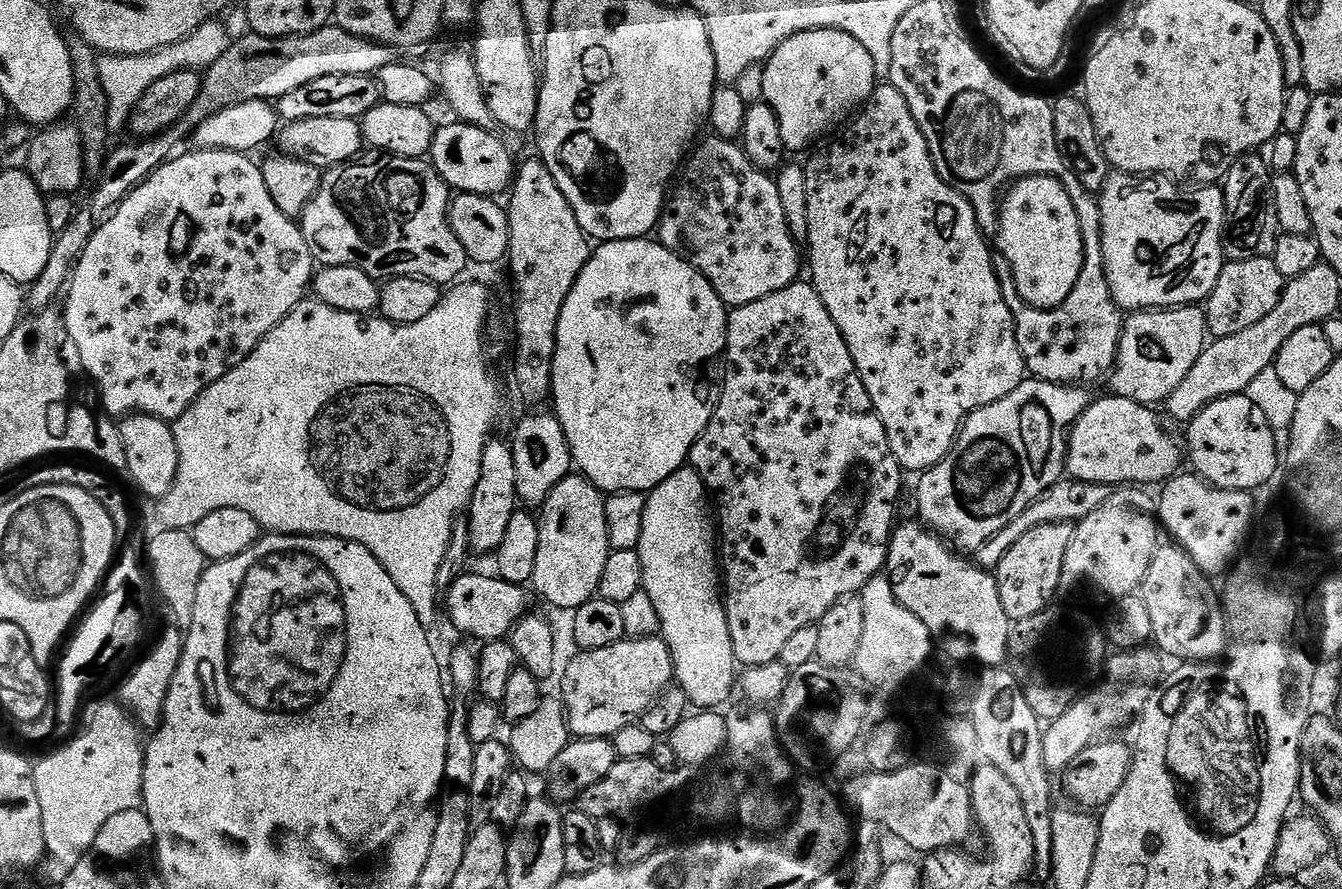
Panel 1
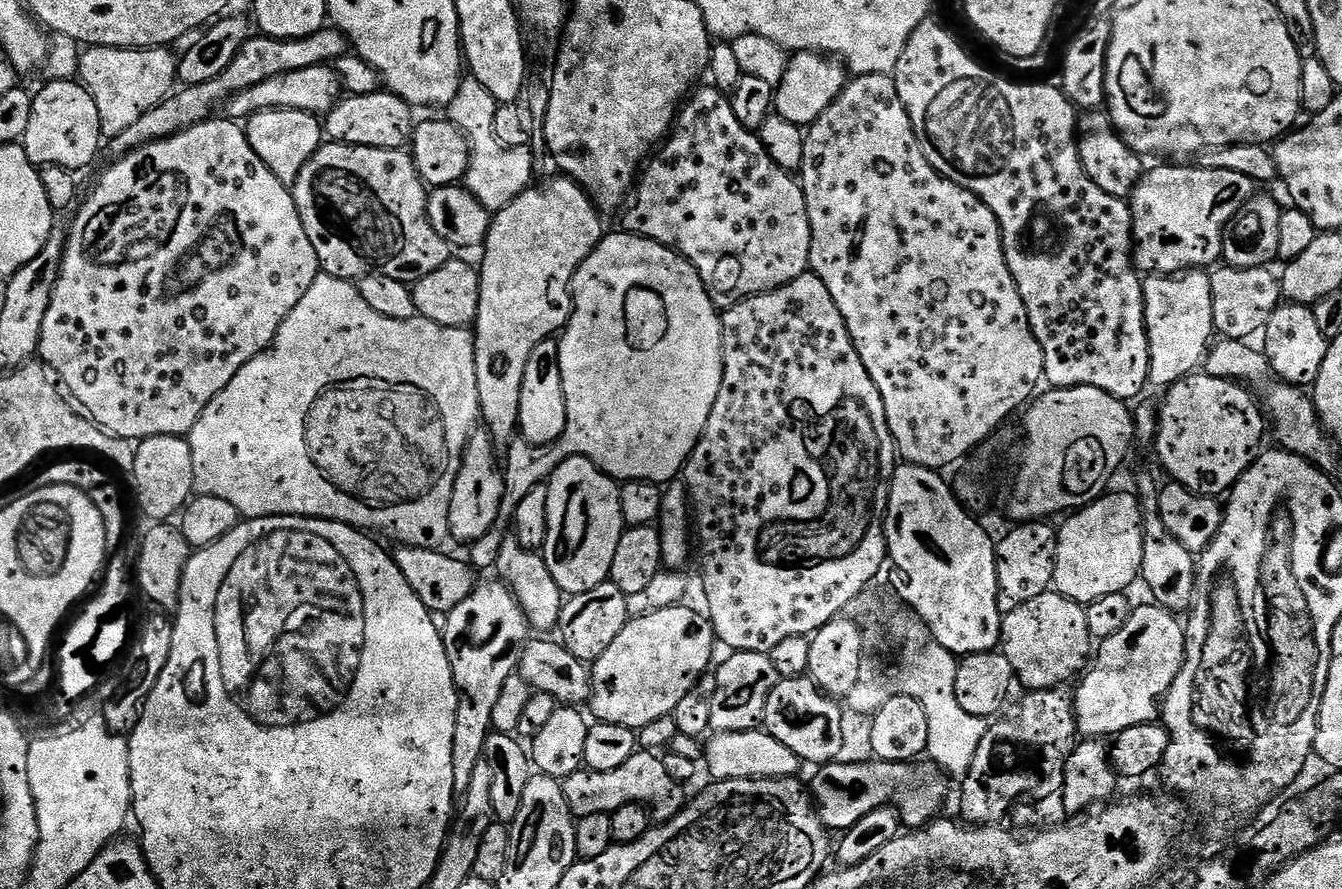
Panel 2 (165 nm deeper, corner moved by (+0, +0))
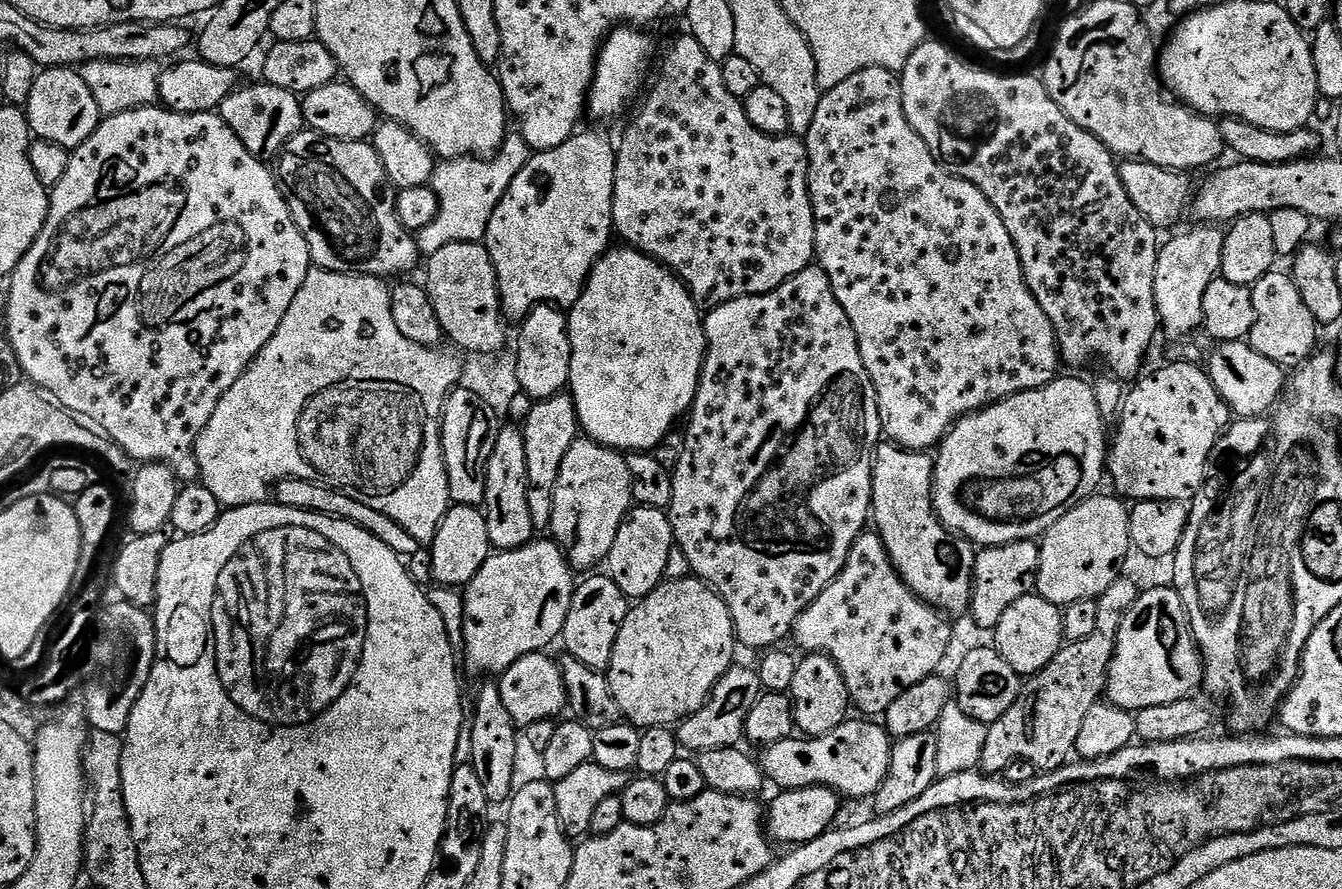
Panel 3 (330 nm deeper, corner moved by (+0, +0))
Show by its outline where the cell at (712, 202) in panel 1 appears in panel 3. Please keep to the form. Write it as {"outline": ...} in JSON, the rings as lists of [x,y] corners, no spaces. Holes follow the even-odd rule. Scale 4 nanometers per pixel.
{"outline":[[[683,34],[668,48],[664,61],[660,64],[660,73],[656,81],[647,89],[643,97],[644,105],[640,113],[628,124],[624,137],[618,140],[616,148],[616,169],[614,170],[614,198],[612,199],[612,227],[615,235],[620,236],[625,245],[637,252],[645,252],[652,256],[665,268],[676,273],[694,302],[702,310],[711,310],[731,300],[743,296],[761,296],[773,292],[782,286],[794,274],[806,270],[813,263],[816,254],[816,227],[814,226],[814,210],[812,199],[808,193],[808,146],[803,139],[791,134],[786,136],[768,136],[750,123],[746,118],[743,103],[730,90],[726,90],[726,81],[722,78],[722,67],[717,61],[702,50],[700,43],[690,34]]]}

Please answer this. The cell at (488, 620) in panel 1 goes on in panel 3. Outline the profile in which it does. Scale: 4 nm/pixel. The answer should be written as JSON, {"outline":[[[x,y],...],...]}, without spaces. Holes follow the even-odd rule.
{"outline":[[[281,480],[279,484],[275,485],[274,500],[275,503],[287,508],[303,512],[317,512],[335,520],[345,520],[354,526],[362,526],[362,530],[366,530],[377,536],[382,542],[386,542],[386,546],[390,546],[390,550],[394,550],[394,554],[400,556],[400,559],[404,561],[404,567],[416,579],[417,584],[424,586],[432,580],[431,551],[412,537],[409,532],[402,530],[402,526],[398,526],[398,522],[394,522],[394,518],[372,509],[371,506],[362,506],[362,502],[354,502],[354,498],[350,498],[344,492],[305,480]]]}

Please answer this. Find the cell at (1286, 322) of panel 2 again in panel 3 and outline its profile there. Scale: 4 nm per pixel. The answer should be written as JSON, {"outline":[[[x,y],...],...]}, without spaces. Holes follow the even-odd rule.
{"outline":[[[1280,271],[1268,272],[1260,281],[1251,285],[1256,321],[1247,343],[1258,350],[1262,358],[1270,358],[1270,362],[1285,370],[1295,370],[1312,359],[1317,351],[1318,325],[1306,302],[1302,302],[1302,294],[1298,294],[1298,286],[1294,286],[1291,275],[1287,271]]]}

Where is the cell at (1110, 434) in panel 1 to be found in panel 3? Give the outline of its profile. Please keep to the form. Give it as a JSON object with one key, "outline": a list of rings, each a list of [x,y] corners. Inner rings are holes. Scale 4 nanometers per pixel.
{"outline":[[[1061,375],[1051,380],[1046,386],[1035,388],[1029,392],[1019,392],[1002,402],[992,404],[989,408],[983,408],[980,412],[972,412],[969,416],[963,416],[956,421],[954,427],[944,435],[944,440],[938,445],[935,453],[935,468],[933,470],[932,504],[936,517],[943,526],[957,536],[964,537],[973,545],[985,548],[997,548],[999,544],[1013,544],[1019,540],[1036,540],[1043,537],[1058,518],[1062,518],[1074,506],[1078,506],[1083,500],[1097,491],[1100,479],[1106,476],[1106,461],[1108,458],[1109,441],[1104,440],[1106,425],[1102,414],[1098,410],[1098,402],[1095,401],[1095,390],[1087,380],[1075,380],[1072,376]]]}

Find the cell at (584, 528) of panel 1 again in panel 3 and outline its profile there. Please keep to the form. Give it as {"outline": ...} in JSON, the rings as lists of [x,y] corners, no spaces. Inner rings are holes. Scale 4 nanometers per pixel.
{"outline":[[[575,440],[570,450],[566,450],[566,458],[562,458],[549,528],[551,537],[563,549],[573,569],[586,570],[607,559],[618,527],[633,504],[627,459],[615,448],[607,448],[597,440]]]}

